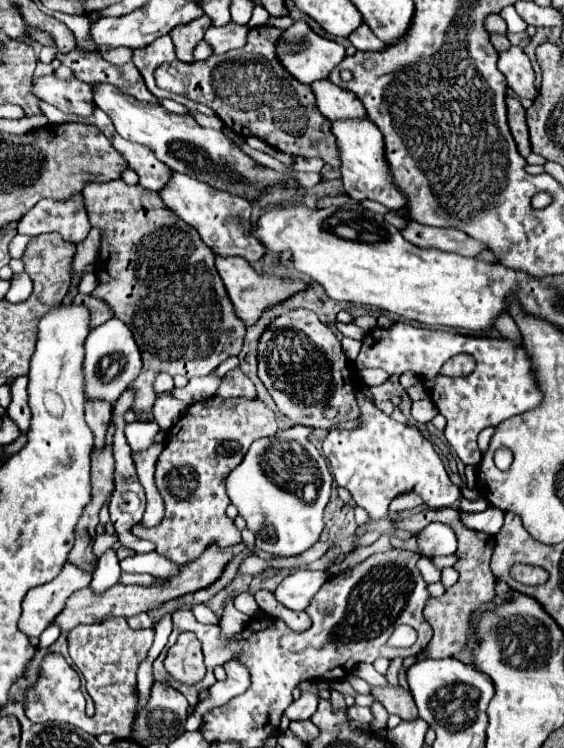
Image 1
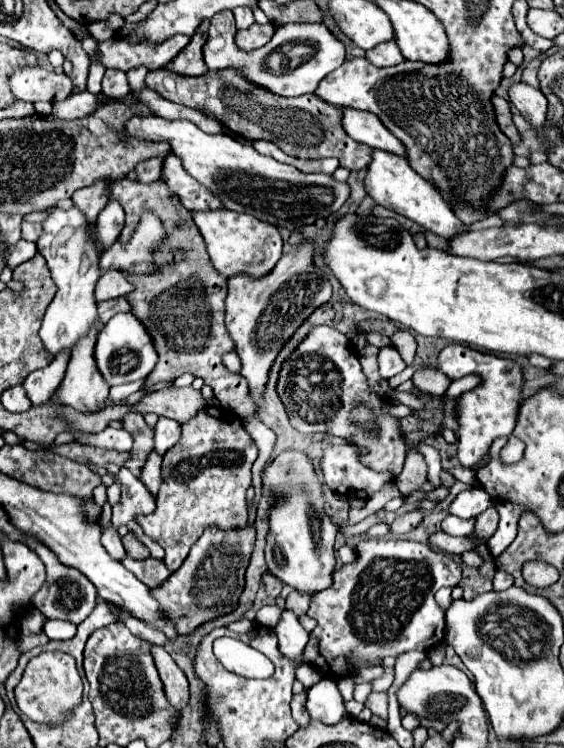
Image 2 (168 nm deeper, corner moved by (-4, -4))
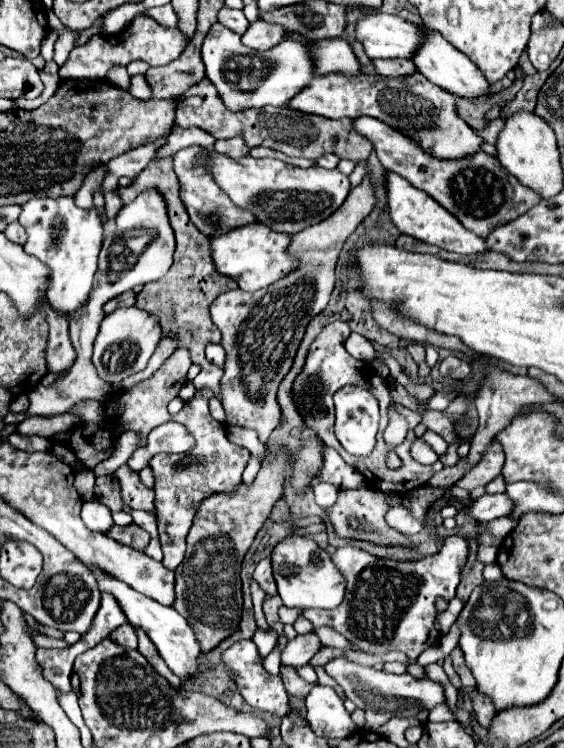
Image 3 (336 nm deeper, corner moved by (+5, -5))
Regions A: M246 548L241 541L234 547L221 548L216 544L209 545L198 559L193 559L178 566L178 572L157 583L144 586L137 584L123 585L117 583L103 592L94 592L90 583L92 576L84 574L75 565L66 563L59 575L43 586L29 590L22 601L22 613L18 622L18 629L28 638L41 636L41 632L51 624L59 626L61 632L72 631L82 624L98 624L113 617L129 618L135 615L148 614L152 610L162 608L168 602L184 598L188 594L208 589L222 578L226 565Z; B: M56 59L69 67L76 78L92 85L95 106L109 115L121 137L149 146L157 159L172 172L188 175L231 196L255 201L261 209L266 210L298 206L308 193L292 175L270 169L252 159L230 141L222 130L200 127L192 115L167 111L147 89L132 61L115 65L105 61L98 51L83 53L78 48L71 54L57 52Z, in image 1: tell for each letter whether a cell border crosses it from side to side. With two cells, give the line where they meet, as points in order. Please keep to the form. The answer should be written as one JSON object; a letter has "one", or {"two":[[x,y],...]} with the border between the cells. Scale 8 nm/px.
{"A":{"two":[[89,586],[79,588],[65,601],[64,607],[54,617],[54,623]]},"B":{"two":[[92,85],[108,83],[138,100],[157,104]]}}

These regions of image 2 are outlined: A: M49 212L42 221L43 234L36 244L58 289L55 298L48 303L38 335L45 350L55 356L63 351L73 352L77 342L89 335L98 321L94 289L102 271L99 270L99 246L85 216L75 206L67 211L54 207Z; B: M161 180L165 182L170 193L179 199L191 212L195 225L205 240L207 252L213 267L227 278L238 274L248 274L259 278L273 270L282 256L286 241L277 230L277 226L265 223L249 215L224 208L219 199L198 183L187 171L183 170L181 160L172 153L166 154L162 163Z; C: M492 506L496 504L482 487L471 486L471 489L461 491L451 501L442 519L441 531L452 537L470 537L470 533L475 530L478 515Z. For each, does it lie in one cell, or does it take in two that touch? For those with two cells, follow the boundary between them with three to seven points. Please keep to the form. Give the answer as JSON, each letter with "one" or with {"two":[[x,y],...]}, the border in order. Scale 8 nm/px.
{"A":"one","B":{"two":[[223,208],[206,209],[189,211]]},"C":{"two":[[447,513],[456,514],[460,517],[476,517]]}}

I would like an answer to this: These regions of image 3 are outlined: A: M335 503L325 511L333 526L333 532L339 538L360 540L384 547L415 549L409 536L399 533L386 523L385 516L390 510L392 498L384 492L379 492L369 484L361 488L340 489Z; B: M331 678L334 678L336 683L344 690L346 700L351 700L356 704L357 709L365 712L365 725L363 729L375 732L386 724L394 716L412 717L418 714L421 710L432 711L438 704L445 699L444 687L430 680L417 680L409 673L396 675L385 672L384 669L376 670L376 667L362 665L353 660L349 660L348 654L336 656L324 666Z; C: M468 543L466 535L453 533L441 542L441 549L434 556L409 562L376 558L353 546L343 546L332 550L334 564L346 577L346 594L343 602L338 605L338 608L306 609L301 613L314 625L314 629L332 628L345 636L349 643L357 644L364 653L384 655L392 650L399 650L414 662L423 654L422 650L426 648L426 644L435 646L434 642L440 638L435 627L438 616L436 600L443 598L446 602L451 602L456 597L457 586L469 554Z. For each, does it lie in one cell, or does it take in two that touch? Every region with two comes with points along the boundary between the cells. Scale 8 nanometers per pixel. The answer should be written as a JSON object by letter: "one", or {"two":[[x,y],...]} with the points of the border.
{"A":"one","B":"one","C":"one"}

